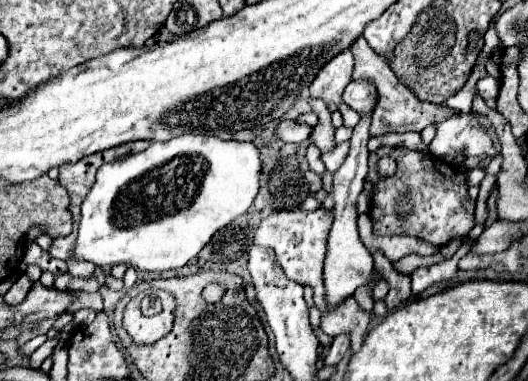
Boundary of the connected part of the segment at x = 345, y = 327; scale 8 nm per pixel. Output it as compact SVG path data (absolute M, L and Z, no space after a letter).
M350 297L342 307L338 307L338 311L330 311L330 315L326 315L326 311L322 311L320 327L330 337L336 337L340 333L350 335L352 353L354 353L354 351L358 351L358 347L364 341L368 321L370 321L370 315L366 315L366 311L362 311L358 307L358 303Z

